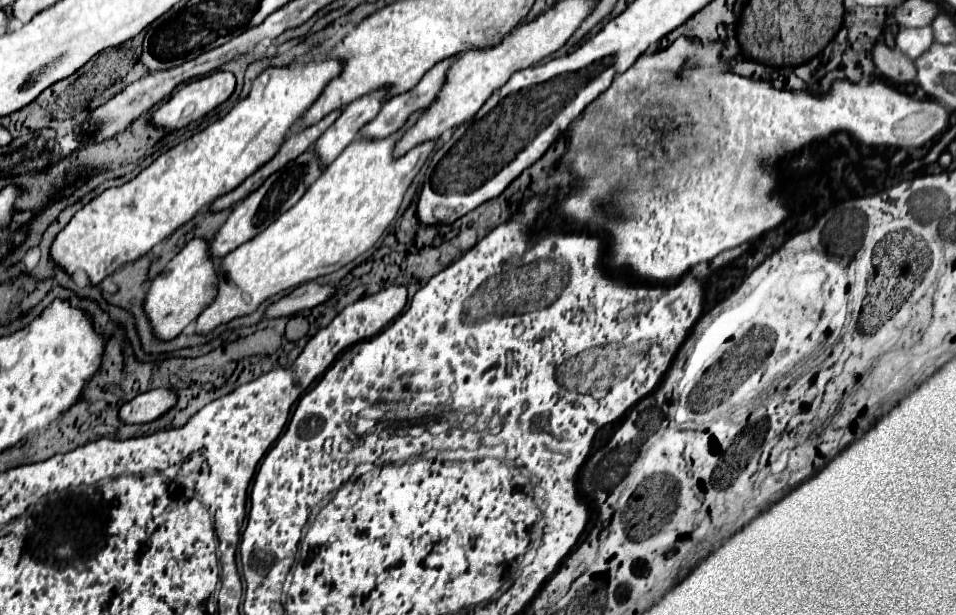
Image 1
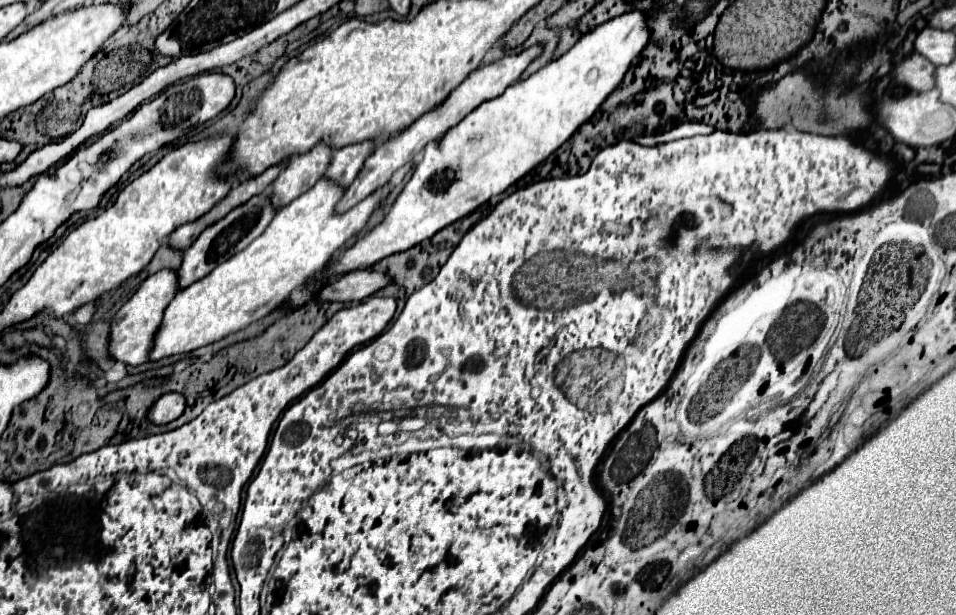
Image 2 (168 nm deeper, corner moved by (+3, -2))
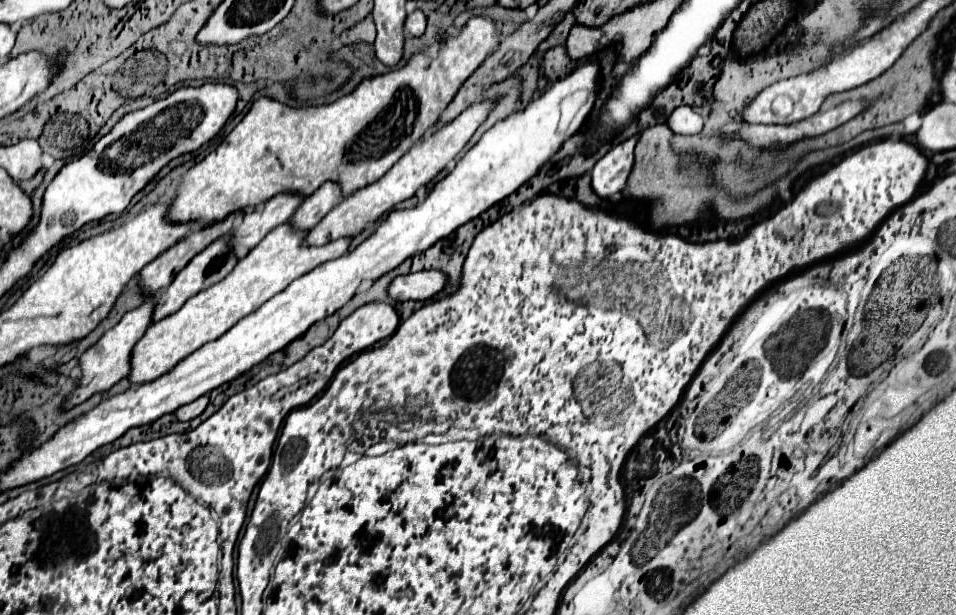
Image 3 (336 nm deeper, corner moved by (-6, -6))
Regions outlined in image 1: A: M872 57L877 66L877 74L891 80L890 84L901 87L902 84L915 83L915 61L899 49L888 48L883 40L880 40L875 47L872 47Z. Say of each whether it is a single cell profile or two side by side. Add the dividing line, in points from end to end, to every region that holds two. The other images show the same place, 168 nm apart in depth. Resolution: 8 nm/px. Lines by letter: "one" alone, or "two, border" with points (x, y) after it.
A: one

